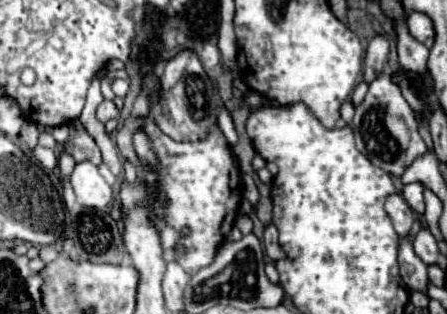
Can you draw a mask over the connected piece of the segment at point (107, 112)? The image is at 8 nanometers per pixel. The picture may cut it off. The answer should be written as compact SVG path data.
M102 101L98 107L98 121L106 123L110 119L118 119L118 107L114 105L114 101Z

